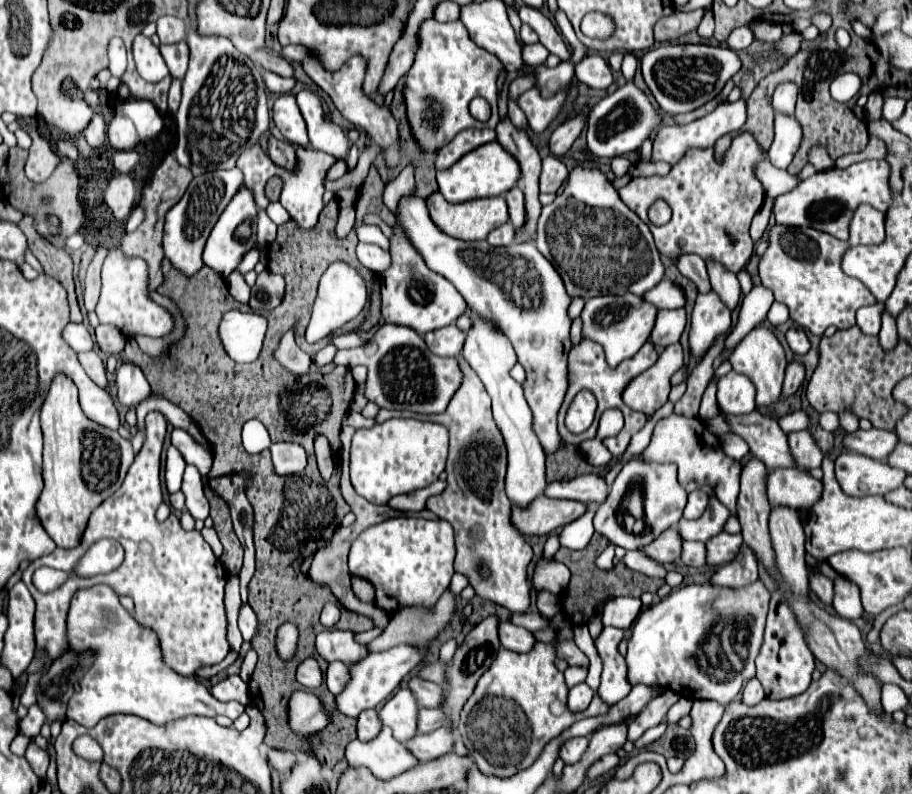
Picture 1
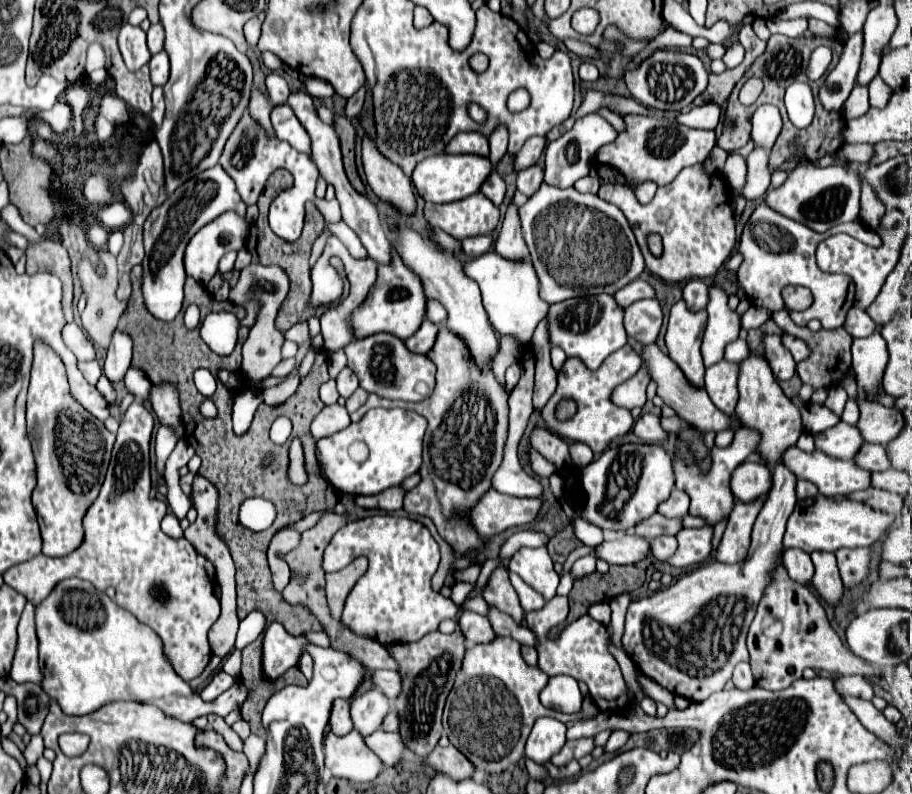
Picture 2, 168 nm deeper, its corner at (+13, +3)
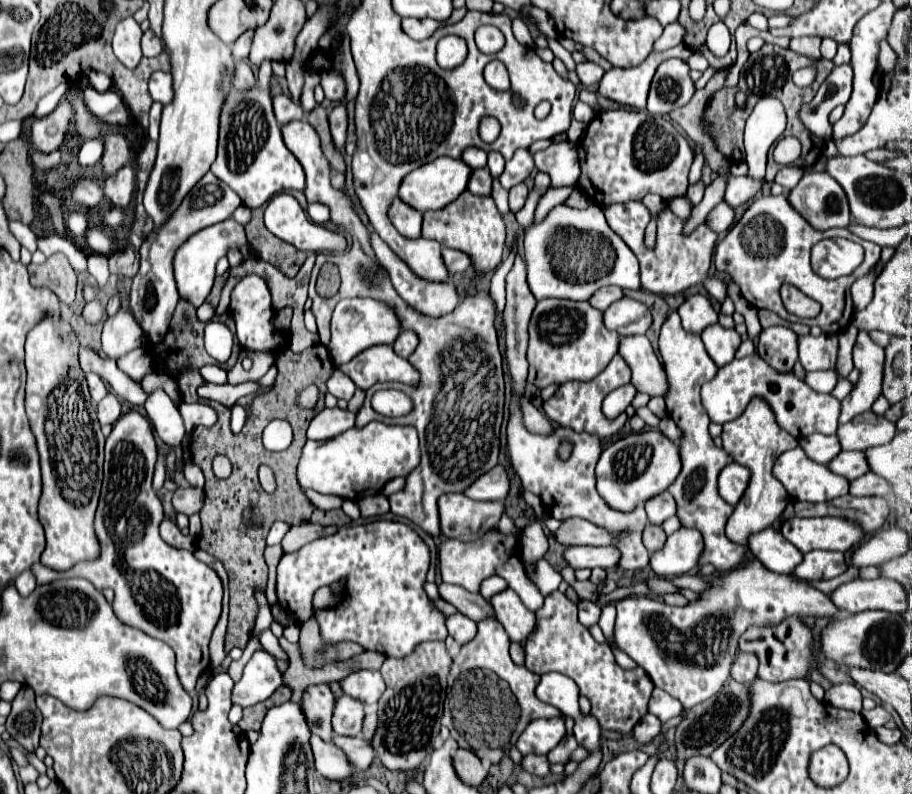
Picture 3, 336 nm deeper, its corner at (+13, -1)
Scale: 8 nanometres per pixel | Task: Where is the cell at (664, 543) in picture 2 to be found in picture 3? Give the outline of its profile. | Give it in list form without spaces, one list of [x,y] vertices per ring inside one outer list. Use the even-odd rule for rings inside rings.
[[[647,524],[645,530],[643,530],[643,544],[649,552],[657,552],[659,548],[663,548],[667,540],[667,534],[663,532],[661,526],[653,526],[653,524]]]

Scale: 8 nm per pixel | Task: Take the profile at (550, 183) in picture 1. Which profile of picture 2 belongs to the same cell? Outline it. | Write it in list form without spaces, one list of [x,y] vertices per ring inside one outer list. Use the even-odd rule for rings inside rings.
[[[537,164],[521,170],[517,176],[517,190],[523,192],[525,196],[533,196],[541,184],[543,184],[543,168]]]

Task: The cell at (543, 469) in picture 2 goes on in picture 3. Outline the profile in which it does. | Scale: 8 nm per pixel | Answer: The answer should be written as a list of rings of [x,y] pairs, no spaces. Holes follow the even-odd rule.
[[[513,400],[511,402],[511,418],[507,426],[507,446],[511,452],[513,468],[517,470],[517,476],[521,478],[521,484],[525,490],[533,492],[545,502],[545,508],[553,512],[553,516],[561,512],[559,520],[581,516],[589,520],[591,524],[597,524],[605,530],[609,530],[613,538],[613,546],[619,550],[619,568],[623,570],[641,570],[649,564],[649,552],[641,542],[641,532],[647,524],[647,514],[643,506],[635,508],[635,512],[615,512],[613,508],[607,508],[607,502],[599,496],[595,488],[595,464],[603,452],[601,438],[591,436],[587,432],[571,432],[571,428],[563,426],[553,426],[553,432],[547,436],[531,434],[527,428],[523,428],[521,414],[519,414],[519,404]],[[521,436],[521,438],[519,438]],[[527,438],[527,440],[525,440]],[[563,438],[573,440],[573,454],[569,460],[559,460],[557,458],[557,448]],[[557,506],[557,508],[555,508]]]

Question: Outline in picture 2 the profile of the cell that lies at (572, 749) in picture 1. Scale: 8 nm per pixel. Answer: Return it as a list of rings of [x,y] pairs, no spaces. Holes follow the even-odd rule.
[[[539,718],[527,738],[527,746],[525,746],[525,756],[545,764],[551,760],[551,756],[559,754],[563,744],[567,742],[565,738],[565,724],[555,720],[555,718]]]

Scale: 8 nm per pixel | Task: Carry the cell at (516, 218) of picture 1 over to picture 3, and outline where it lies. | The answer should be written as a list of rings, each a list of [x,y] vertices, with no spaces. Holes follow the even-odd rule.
[[[475,168],[469,176],[469,184],[467,190],[479,196],[489,196],[491,194],[491,174],[487,172],[487,168]]]

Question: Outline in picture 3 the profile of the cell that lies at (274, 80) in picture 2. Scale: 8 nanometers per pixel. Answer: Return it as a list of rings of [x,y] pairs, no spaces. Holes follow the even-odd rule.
[[[281,94],[281,96],[275,96],[273,98],[273,108],[275,108],[275,116],[277,116],[277,122],[283,126],[291,120],[301,120],[303,118],[303,108],[299,104],[295,104],[289,96]]]

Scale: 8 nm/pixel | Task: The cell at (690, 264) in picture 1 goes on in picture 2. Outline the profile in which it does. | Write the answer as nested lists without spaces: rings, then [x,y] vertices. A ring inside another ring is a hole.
[[[687,280],[683,286],[683,300],[691,310],[701,310],[707,306],[707,284],[703,280]]]

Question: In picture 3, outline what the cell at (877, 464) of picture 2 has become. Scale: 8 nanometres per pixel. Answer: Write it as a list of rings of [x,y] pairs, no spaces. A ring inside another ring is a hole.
[[[839,452],[839,456],[835,456],[835,460],[831,460],[831,464],[827,464],[827,466],[831,468],[831,472],[835,472],[847,480],[855,480],[855,478],[863,476],[865,472],[869,472],[863,452]]]

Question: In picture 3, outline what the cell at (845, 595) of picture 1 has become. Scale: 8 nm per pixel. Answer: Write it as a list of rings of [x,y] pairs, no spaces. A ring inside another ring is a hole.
[[[811,550],[803,554],[803,560],[795,566],[793,574],[805,580],[829,580],[843,574],[847,568],[843,552]]]

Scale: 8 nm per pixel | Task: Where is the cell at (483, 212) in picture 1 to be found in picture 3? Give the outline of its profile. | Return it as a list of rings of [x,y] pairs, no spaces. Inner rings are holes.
[[[463,192],[445,208],[423,214],[423,238],[465,252],[473,262],[475,276],[483,276],[495,270],[501,262],[501,252],[505,246],[505,222],[491,196],[475,196],[471,192]]]

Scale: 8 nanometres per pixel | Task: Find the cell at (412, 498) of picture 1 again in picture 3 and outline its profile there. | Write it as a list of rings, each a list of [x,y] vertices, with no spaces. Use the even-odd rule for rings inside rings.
[[[373,494],[373,496],[365,496],[359,500],[359,508],[361,508],[361,516],[369,518],[369,516],[381,516],[389,512],[389,502],[383,494]]]

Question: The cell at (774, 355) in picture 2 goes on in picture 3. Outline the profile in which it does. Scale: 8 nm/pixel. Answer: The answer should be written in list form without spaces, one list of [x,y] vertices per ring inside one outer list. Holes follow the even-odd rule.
[[[787,326],[763,328],[757,342],[757,354],[775,370],[791,372],[797,362],[797,338],[799,336]]]

